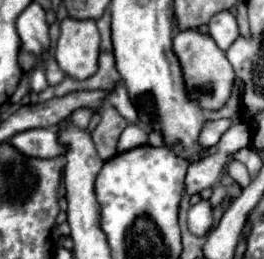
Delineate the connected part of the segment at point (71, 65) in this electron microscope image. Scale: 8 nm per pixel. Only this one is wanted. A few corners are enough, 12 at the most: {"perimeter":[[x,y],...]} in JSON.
{"perimeter":[[63,18],[55,50],[75,80],[97,72],[95,20]]}

